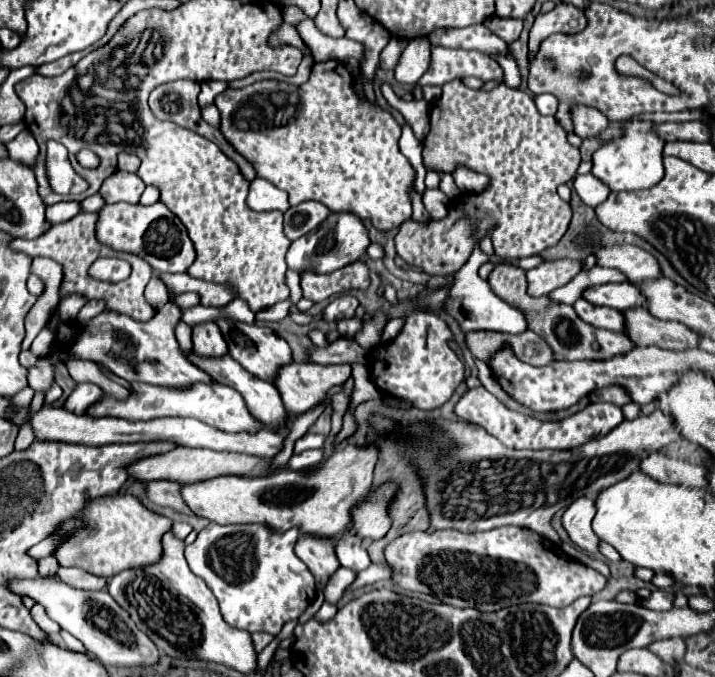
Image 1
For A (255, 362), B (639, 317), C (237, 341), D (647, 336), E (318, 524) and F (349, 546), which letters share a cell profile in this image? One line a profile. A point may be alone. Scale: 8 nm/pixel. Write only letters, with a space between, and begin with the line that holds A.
A C
B D
E
F

